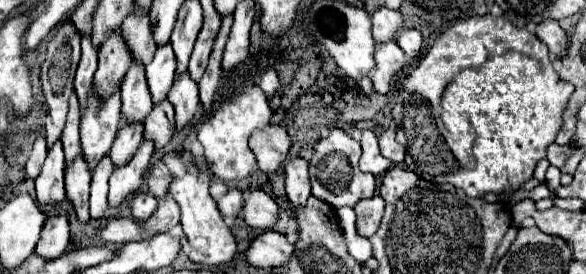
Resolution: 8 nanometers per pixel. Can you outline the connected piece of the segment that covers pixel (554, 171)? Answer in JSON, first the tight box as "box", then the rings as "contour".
{"box":[545,165,561,193],"contour":[[[552,165],[547,169],[545,182],[551,193],[558,188],[561,174],[560,169]]]}

